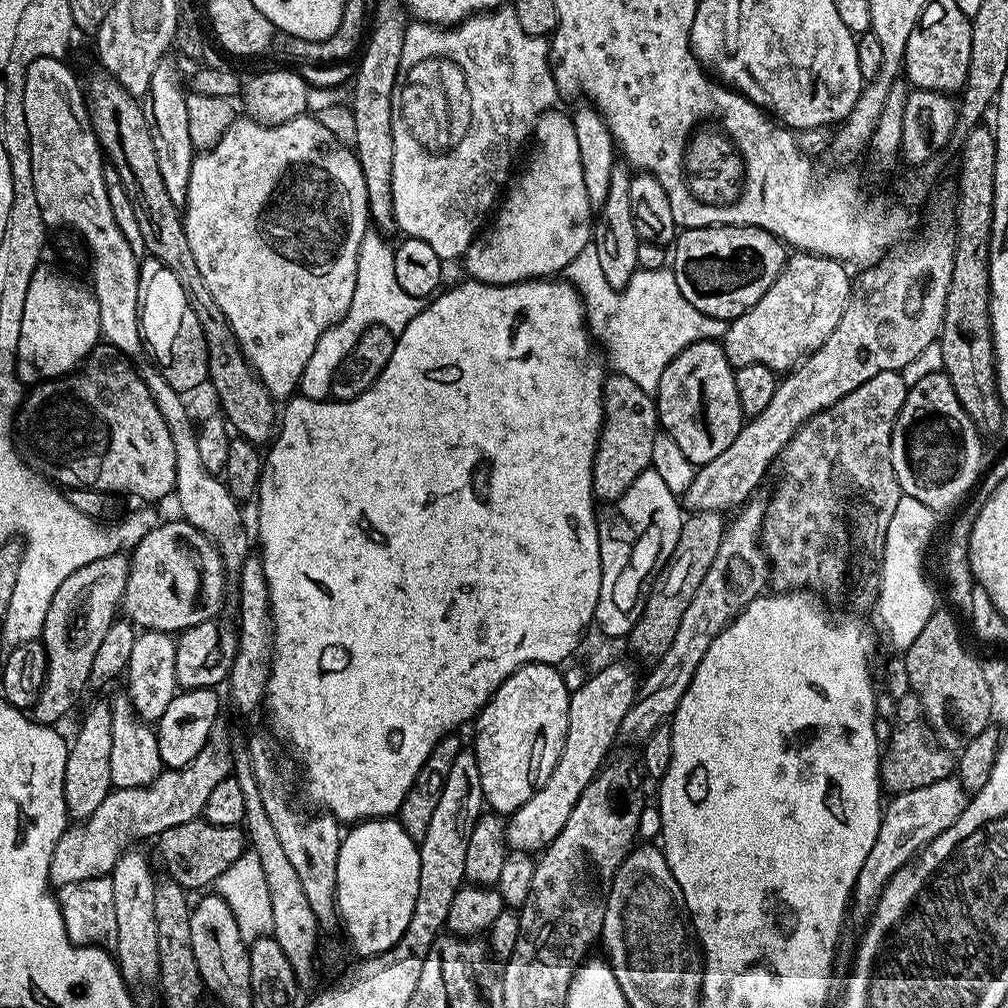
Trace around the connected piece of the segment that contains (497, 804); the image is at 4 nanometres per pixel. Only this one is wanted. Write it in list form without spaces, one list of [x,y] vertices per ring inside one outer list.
[[[527,664],[518,669],[486,702],[486,706],[474,721],[478,758],[478,774],[482,774],[484,803],[497,814],[517,812],[526,801],[550,778],[558,758],[562,754],[562,742],[566,738],[566,718],[570,689],[564,681],[563,671],[551,664]]]

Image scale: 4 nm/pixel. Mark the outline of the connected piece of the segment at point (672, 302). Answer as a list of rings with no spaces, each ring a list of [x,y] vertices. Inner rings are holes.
[[[595,242],[582,246],[582,254],[578,254],[578,258],[574,258],[574,262],[566,265],[563,275],[566,277],[567,283],[580,293],[584,301],[586,327],[602,345],[607,363],[611,367],[613,364],[616,367],[613,369],[619,375],[630,378],[630,382],[638,382],[638,386],[642,386],[642,390],[653,394],[662,382],[662,374],[666,370],[666,366],[670,366],[670,362],[674,362],[674,358],[678,358],[678,354],[682,354],[682,350],[686,350],[686,346],[694,346],[694,342],[703,340],[719,341],[729,326],[729,321],[710,318],[706,314],[702,314],[702,310],[690,306],[690,302],[686,302],[686,298],[682,298],[682,290],[678,290],[678,282],[674,278],[671,267],[668,266],[659,270],[641,268],[632,275],[626,287],[619,290],[612,288],[610,282],[606,282],[606,278],[602,275],[602,265],[598,262],[598,246]]]

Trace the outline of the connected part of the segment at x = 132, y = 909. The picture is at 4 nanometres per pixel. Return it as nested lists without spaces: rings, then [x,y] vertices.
[[[125,850],[112,867],[110,879],[114,886],[114,919],[118,922],[118,930],[114,941],[114,959],[120,965],[120,973],[124,983],[129,986],[144,984],[147,980],[155,981],[160,975],[158,966],[158,937],[156,923],[154,923],[154,890],[157,877],[152,876],[152,868],[148,860],[140,852]]]

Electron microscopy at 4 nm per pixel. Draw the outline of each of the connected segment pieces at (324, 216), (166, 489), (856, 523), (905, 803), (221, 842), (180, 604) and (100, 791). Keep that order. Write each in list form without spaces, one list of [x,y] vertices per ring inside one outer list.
[[[312,114],[281,124],[257,124],[251,118],[237,119],[213,148],[201,151],[194,158],[190,170],[190,190],[186,194],[182,215],[186,242],[190,242],[194,262],[198,262],[198,270],[202,270],[202,278],[210,294],[214,294],[214,302],[222,306],[222,314],[226,314],[242,346],[244,357],[268,393],[277,401],[287,401],[300,387],[302,370],[306,370],[306,362],[310,362],[310,354],[314,354],[318,338],[322,338],[330,326],[342,319],[346,310],[350,310],[350,302],[354,298],[354,286],[358,278],[358,250],[362,246],[362,238],[370,230],[366,181],[362,178],[362,166],[355,151],[349,145],[338,142],[338,138],[334,138],[334,134],[330,134],[330,130],[326,130],[326,126],[322,126],[319,118]]]
[[[101,342],[75,372],[54,380],[41,380],[29,387],[16,414],[14,429],[17,437],[24,436],[22,455],[25,461],[49,480],[66,484],[64,486],[69,489],[92,488],[107,494],[133,492],[144,500],[171,497],[176,487],[176,451],[172,435],[137,365],[132,364],[135,363],[114,345]]]
[[[900,372],[874,374],[858,390],[815,412],[790,438],[778,457],[780,481],[767,501],[760,542],[768,555],[770,584],[776,592],[811,590],[832,600],[856,600],[873,591],[884,553],[886,530],[900,497],[890,458],[892,426],[906,402],[909,386]]]
[[[949,778],[939,780],[930,786],[922,786],[918,790],[898,792],[887,801],[880,817],[878,838],[874,838],[874,846],[870,846],[870,854],[866,862],[862,862],[862,870],[858,870],[856,885],[852,888],[850,897],[851,919],[867,921],[876,909],[878,898],[890,882],[890,878],[902,866],[906,866],[921,852],[931,840],[942,830],[946,830],[962,814],[970,799],[969,793],[959,782],[959,779]]]
[[[197,818],[182,822],[182,826],[170,826],[155,841],[160,851],[160,860],[164,863],[167,879],[182,885],[185,890],[215,885],[223,872],[242,857],[246,851],[246,832],[243,827],[227,828],[214,826],[209,820]]]
[[[175,518],[162,522],[150,534],[146,534],[131,549],[128,566],[128,581],[122,601],[122,612],[140,630],[153,632],[171,632],[179,634],[185,628],[198,626],[198,622],[217,619],[224,604],[224,576],[226,569],[220,552],[194,526],[190,526],[183,518]]]
[[[109,699],[94,703],[69,745],[63,792],[69,817],[75,821],[79,822],[89,817],[113,788],[110,778],[112,718],[112,705]]]

